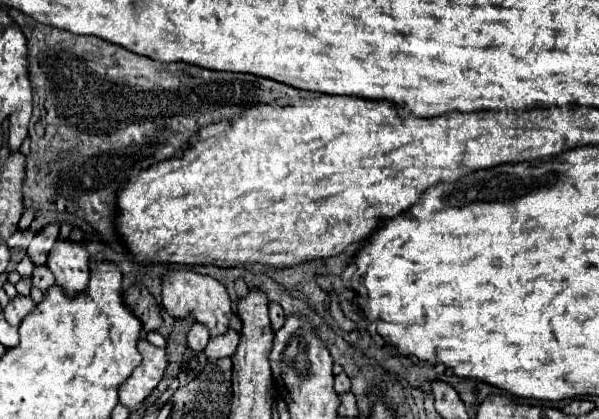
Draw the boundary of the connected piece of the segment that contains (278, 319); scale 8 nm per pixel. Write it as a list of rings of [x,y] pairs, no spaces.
[[[270,303],[269,305],[269,317],[274,333],[282,327],[285,321],[283,309],[278,303]]]

